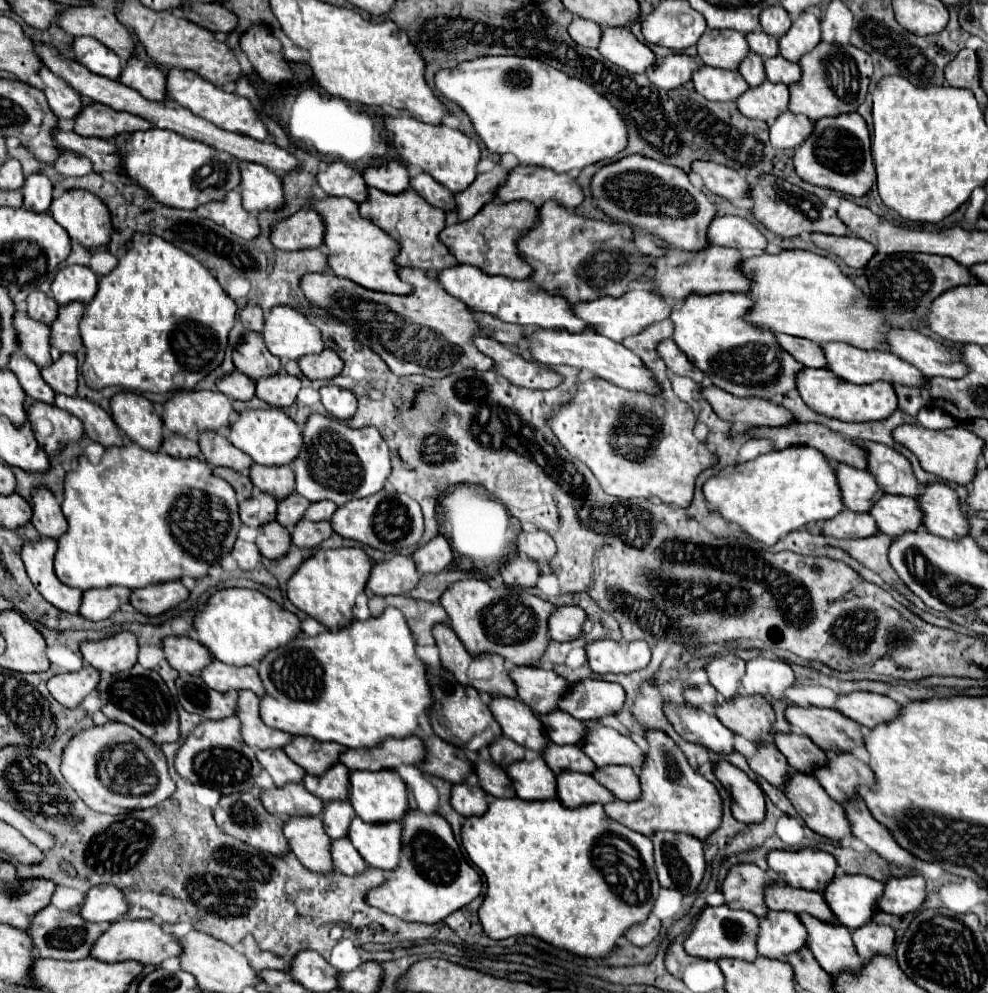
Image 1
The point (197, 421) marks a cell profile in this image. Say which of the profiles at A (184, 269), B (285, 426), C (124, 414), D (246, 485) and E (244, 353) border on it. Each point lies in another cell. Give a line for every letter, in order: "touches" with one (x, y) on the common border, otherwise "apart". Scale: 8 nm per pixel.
A: touches (182, 391)
B: touches (230, 425)
C: touches (163, 424)
D: apart
E: apart

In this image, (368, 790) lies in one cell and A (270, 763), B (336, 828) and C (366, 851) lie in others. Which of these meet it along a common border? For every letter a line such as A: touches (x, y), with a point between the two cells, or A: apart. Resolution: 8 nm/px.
A: apart
B: touches (352, 807)
C: touches (377, 823)

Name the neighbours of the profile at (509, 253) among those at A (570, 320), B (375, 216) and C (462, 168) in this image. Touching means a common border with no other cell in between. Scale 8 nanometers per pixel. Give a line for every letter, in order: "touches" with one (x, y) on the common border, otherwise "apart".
A: touches (491, 274)
B: touches (445, 245)
C: apart

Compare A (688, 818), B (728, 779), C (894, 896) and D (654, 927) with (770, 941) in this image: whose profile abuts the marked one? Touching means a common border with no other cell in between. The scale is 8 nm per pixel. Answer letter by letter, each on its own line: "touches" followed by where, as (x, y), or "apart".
A: apart
B: apart
C: apart
D: apart

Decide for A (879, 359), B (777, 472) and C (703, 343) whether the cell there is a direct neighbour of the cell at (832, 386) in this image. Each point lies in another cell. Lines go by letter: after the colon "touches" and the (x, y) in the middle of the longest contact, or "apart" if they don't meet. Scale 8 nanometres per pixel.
A: touches (856, 383)
B: apart
C: touches (796, 376)

